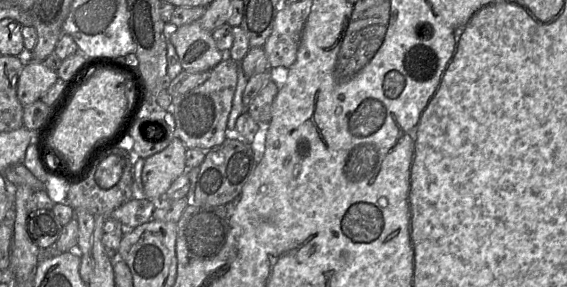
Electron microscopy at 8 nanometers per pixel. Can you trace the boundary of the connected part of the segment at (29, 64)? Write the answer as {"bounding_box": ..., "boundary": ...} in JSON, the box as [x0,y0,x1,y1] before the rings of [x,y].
{"bounding_box":[17,61,58,106],"boundary":[[[26,61],[17,83],[17,98],[23,106],[29,106],[37,100],[58,80],[55,71],[42,62]]]}

